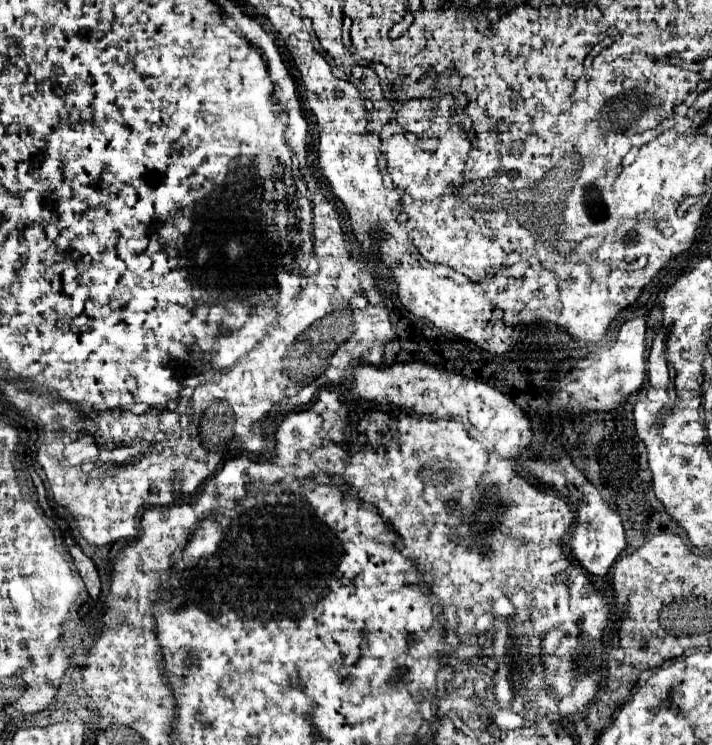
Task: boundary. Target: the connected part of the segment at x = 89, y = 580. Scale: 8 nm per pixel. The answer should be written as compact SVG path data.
M78 544L70 550L70 554L72 554L72 558L74 558L74 564L80 568L82 580L84 580L86 588L90 590L90 598L96 598L98 592L100 592L100 578L98 578L98 572L96 572L94 562L80 550Z

